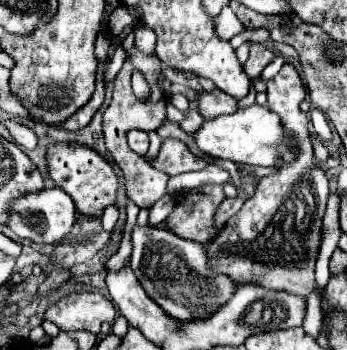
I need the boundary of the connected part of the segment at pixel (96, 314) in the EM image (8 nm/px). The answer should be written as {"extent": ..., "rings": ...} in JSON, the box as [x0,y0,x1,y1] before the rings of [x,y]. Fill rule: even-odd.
{"extent":[44,292,116,334],"rings":[[[70,292],[50,304],[44,318],[60,330],[88,330],[98,334],[102,322],[114,322],[116,308],[100,292]]]}

